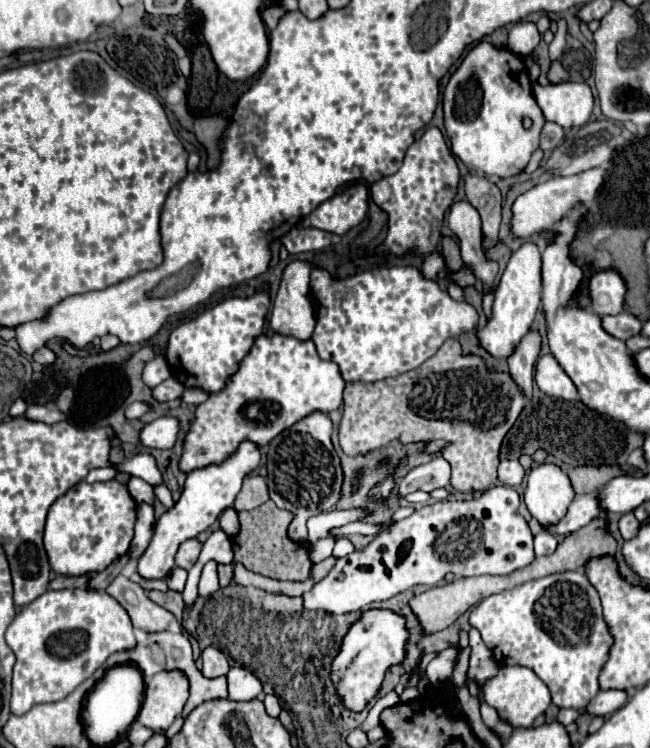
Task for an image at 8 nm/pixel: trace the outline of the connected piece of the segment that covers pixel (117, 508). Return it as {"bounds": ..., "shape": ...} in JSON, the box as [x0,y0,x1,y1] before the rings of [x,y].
{"bounds":[44,480,136,576],"shape":[[[116,480],[96,484],[80,482],[62,498],[58,498],[48,512],[44,548],[52,570],[62,576],[84,576],[102,572],[130,550],[134,520],[136,502],[132,500],[126,484],[120,484]]]}

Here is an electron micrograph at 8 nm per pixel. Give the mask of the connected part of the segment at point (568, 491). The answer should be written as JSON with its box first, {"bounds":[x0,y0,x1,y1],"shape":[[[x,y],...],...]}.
{"bounds":[524,462,574,528],"shape":[[[544,462],[530,470],[524,502],[544,528],[556,526],[566,516],[574,496],[568,476],[556,464]]]}

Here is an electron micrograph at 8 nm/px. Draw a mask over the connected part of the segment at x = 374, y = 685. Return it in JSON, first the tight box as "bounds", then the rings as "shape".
{"bounds":[332,610,408,712],"shape":[[[368,610],[362,618],[348,630],[342,650],[332,662],[332,680],[336,680],[336,688],[344,698],[346,708],[360,712],[368,700],[378,692],[384,672],[404,660],[404,642],[408,632],[404,628],[404,618],[394,612],[384,610]]]}

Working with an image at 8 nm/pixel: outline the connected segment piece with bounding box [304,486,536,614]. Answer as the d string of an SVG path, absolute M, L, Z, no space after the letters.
M494 486L474 500L442 500L436 504L426 504L418 508L412 516L398 520L396 526L382 530L362 552L352 552L344 558L338 558L328 576L314 584L314 588L304 596L304 608L324 610L330 614L350 614L364 610L370 602L390 600L392 596L418 584L434 586L448 572L452 572L456 578L466 578L482 574L502 576L520 570L528 566L536 558L536 554L534 536L528 528L528 522L518 514L518 506L520 496L510 486Z

